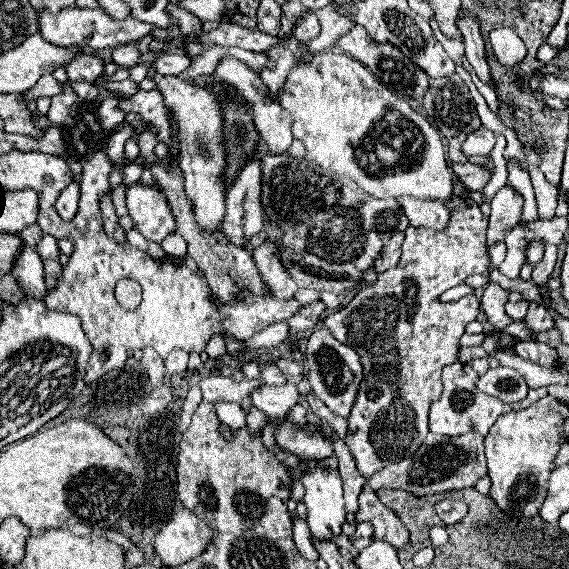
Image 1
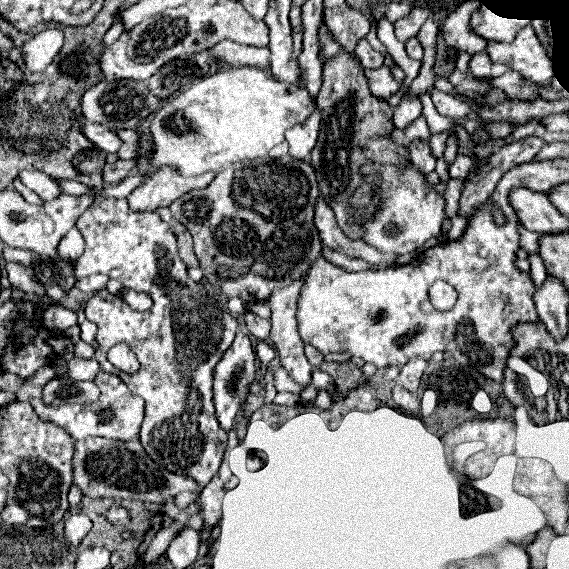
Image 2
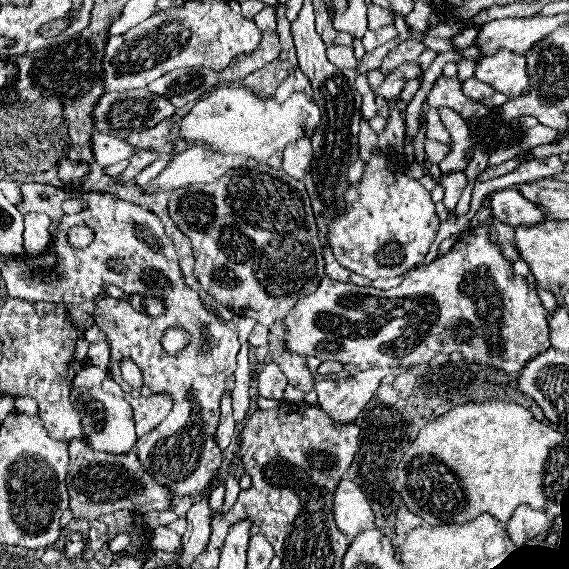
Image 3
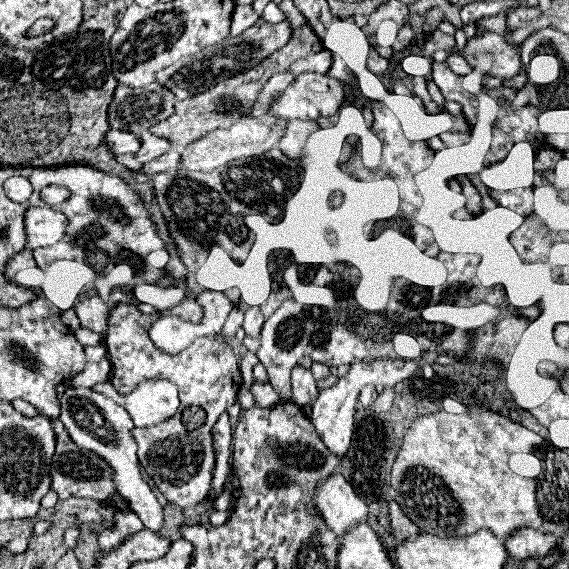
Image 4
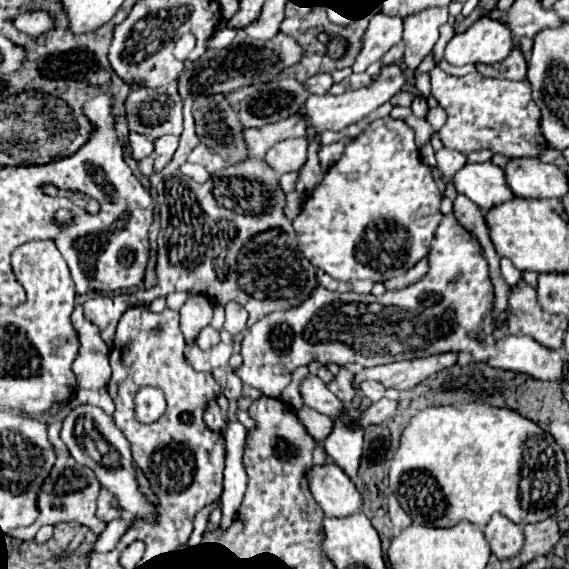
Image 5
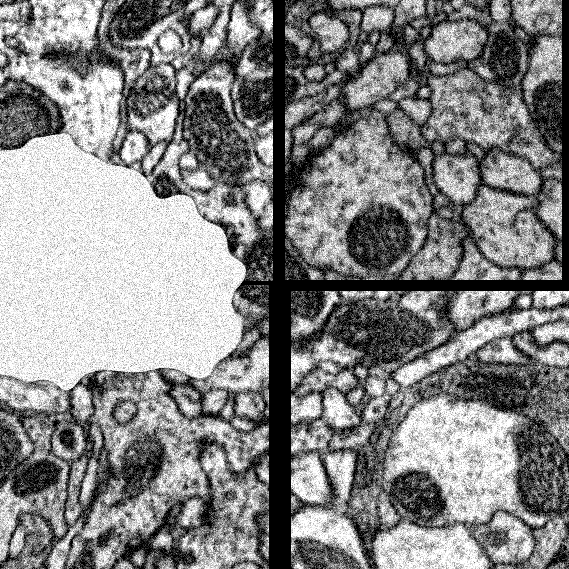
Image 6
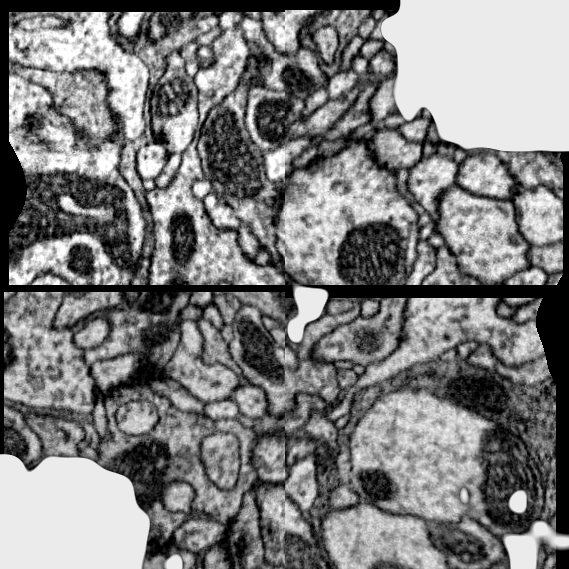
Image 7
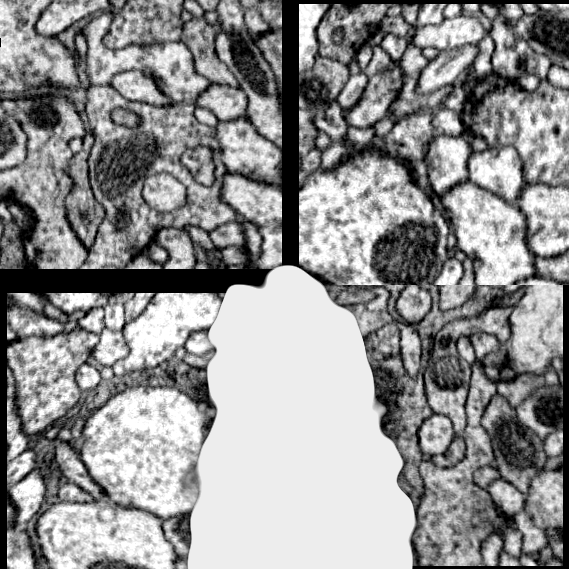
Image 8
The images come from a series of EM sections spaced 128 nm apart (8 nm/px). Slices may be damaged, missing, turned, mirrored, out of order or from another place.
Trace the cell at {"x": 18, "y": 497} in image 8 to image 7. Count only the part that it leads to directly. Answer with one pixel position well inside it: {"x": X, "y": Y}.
{"x": 301, "y": 483}

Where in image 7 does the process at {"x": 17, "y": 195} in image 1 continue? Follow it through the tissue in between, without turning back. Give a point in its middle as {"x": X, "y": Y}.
{"x": 432, "y": 176}

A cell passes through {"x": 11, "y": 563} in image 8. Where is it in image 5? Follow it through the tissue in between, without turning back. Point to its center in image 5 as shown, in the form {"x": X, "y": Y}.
{"x": 356, "y": 547}

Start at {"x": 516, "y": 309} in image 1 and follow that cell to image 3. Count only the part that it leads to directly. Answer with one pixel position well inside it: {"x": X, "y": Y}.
{"x": 80, "y": 319}

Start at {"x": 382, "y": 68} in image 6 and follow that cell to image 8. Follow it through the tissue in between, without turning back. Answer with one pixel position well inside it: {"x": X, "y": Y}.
{"x": 444, "y": 70}

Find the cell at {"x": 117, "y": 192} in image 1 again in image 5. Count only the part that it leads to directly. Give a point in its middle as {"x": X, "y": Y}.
{"x": 484, "y": 114}

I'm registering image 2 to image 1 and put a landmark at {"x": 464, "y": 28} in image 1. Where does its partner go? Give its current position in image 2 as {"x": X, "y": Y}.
{"x": 93, "y": 19}

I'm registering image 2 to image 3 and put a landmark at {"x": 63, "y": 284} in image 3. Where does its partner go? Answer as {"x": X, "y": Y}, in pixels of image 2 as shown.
{"x": 60, "y": 279}

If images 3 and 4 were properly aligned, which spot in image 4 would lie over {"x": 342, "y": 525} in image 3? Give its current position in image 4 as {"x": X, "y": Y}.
{"x": 349, "y": 533}

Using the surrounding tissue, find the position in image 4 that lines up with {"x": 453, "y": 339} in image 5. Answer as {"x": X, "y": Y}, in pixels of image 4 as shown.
{"x": 434, "y": 338}

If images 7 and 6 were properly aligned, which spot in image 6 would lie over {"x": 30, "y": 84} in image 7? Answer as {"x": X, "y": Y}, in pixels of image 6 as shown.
{"x": 11, "y": 70}

